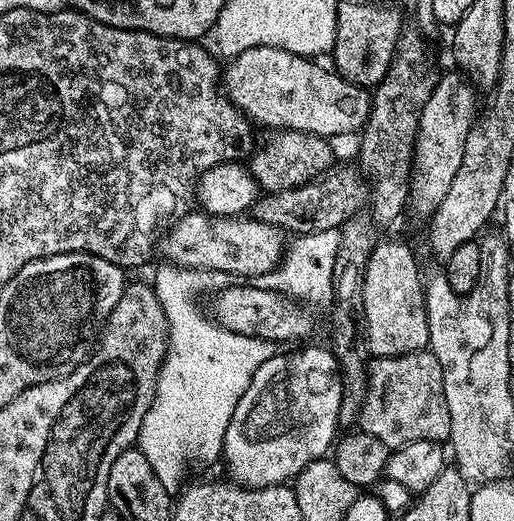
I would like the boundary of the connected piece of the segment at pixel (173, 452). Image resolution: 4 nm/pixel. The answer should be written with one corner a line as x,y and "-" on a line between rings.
171,280
168,284
156,283
154,290
159,295
167,319
167,353
159,371
153,402
141,422
137,447
143,451
145,458
149,458
149,466
153,466
153,474
161,478
161,486
175,494
188,479
187,464
211,464
222,457
225,430
229,430
229,418
233,418
233,410
237,410
241,394
249,390
253,374
267,359
276,355
277,348
270,340
249,338
216,324
208,313
206,316
199,309
198,302
191,297
190,286
183,280

